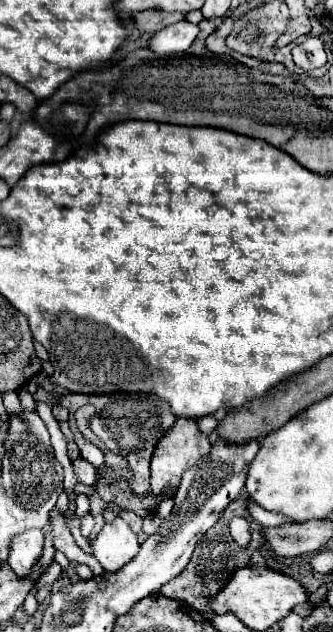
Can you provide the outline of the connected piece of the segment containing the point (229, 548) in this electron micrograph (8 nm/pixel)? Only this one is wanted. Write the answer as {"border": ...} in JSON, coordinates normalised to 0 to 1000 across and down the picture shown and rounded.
{"border":[[[721,785],[715,791],[703,791],[703,794],[691,794],[685,804],[667,810],[661,823],[649,826],[649,832],[631,835],[631,839],[607,848],[607,854],[595,858],[595,864],[589,864],[589,870],[583,870],[583,877],[577,877],[565,896],[547,902],[547,908],[535,908],[523,918],[511,918],[498,927],[486,927],[480,937],[486,937],[498,946],[523,946],[523,949],[559,953],[565,959],[589,962],[595,968],[601,968],[601,965],[619,965],[619,946],[631,946],[631,940],[649,940],[649,937],[679,924],[679,915],[691,915],[697,902],[727,899],[727,896],[739,896],[739,892],[751,889],[757,873],[775,870],[775,867],[793,861],[793,854],[787,854],[787,848],[781,848],[781,832],[757,823],[757,829],[763,829],[763,832],[757,832],[757,858],[751,858],[739,867],[727,867],[727,864],[715,864],[715,861],[697,854],[697,848],[691,848],[691,842],[685,842],[691,820],[703,820],[703,816],[739,816],[739,797],[733,797],[733,788],[727,788],[727,785]]]}

